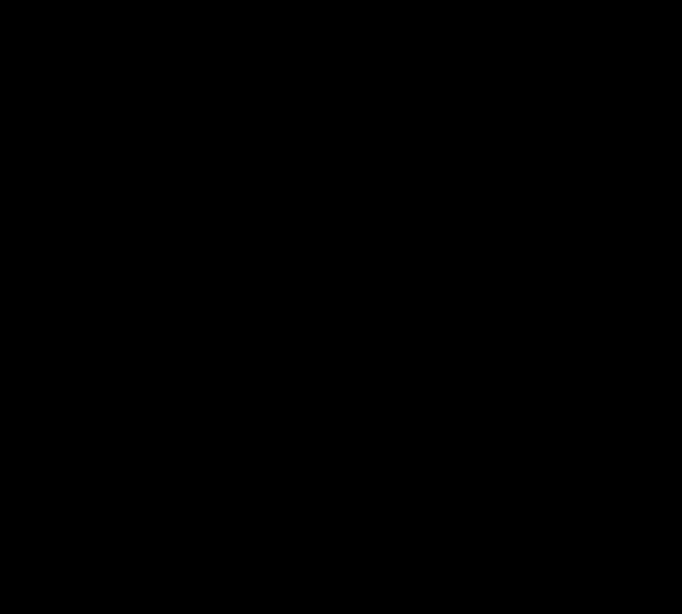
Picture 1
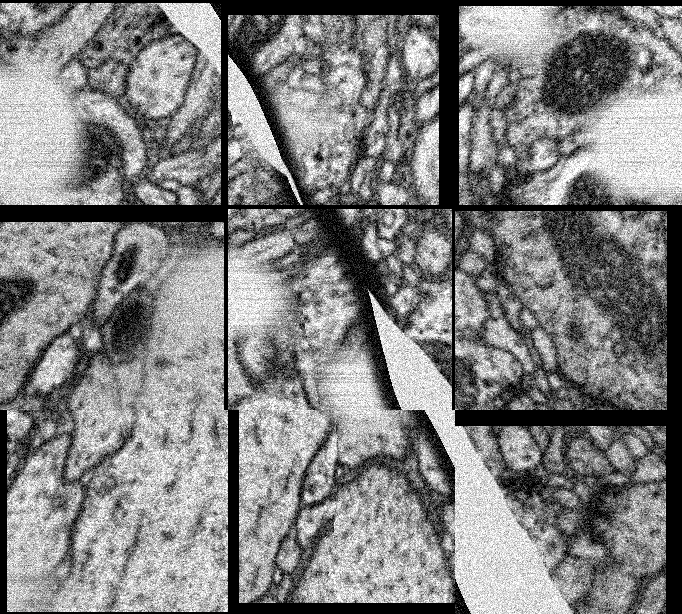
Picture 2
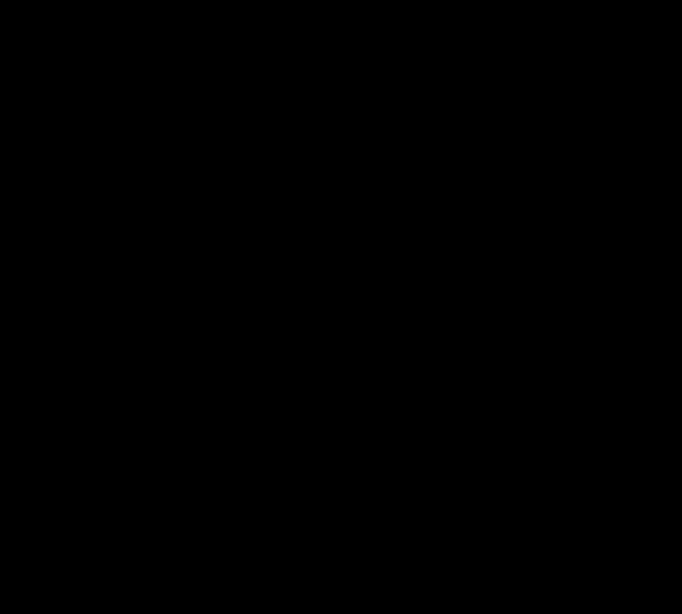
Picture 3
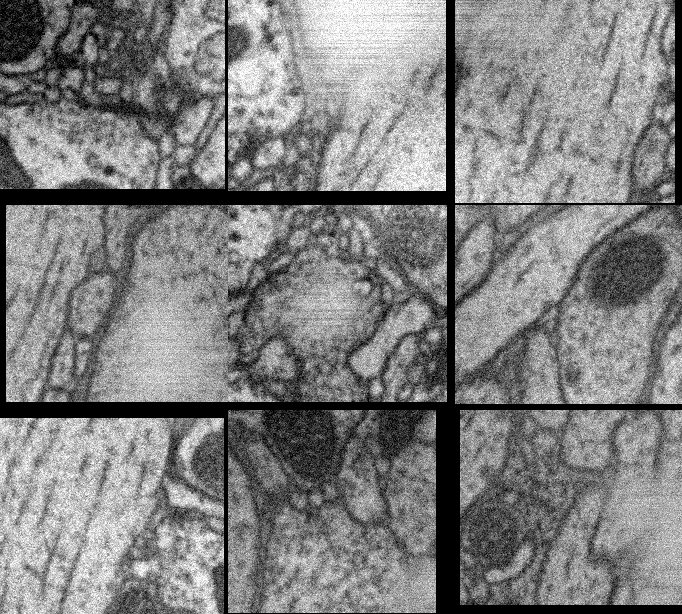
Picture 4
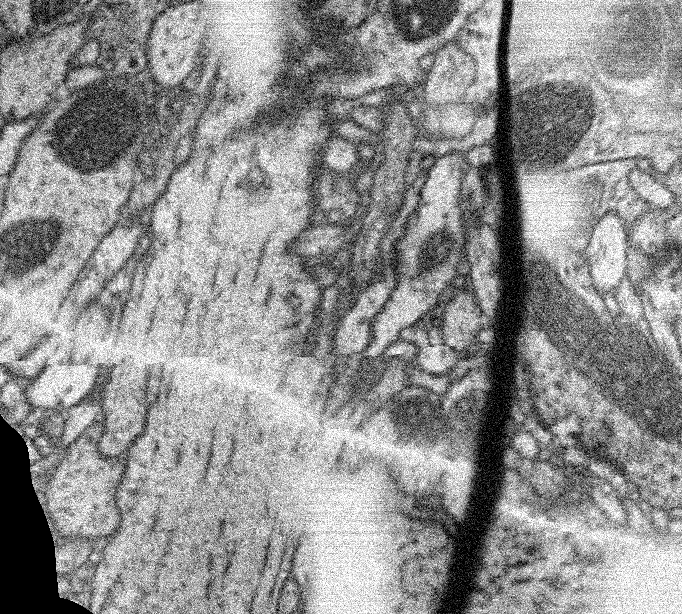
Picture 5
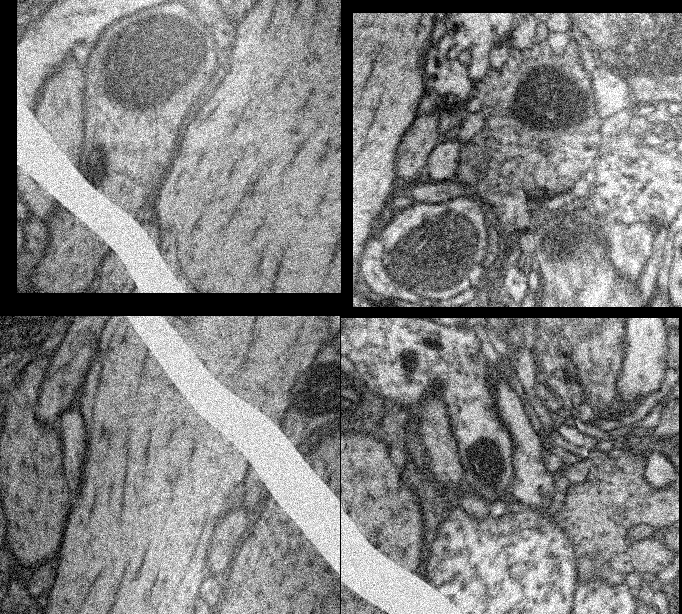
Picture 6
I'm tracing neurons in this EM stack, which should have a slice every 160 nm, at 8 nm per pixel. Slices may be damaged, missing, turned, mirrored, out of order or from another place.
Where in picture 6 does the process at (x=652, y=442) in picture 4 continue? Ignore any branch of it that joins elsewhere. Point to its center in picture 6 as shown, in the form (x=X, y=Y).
(x=118, y=271)

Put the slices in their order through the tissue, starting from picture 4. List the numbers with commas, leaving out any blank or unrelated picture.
4, 6, 5, 2

